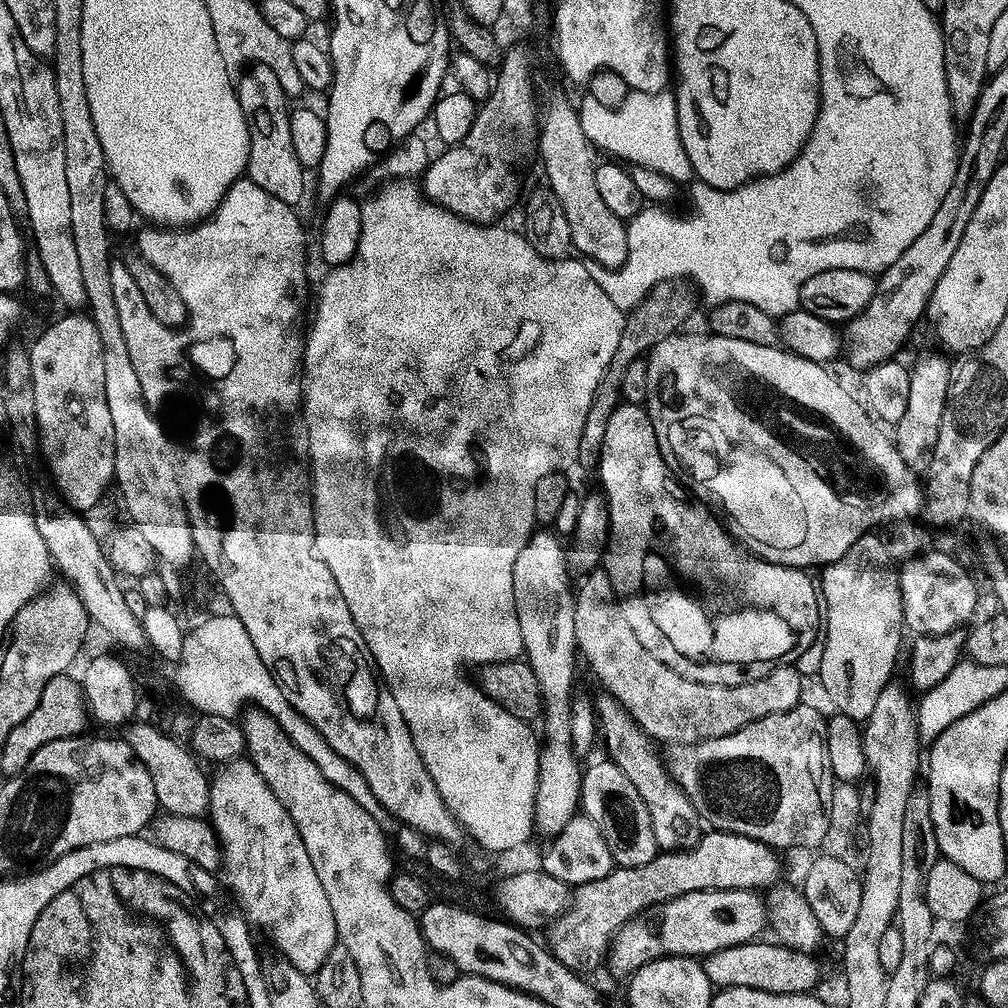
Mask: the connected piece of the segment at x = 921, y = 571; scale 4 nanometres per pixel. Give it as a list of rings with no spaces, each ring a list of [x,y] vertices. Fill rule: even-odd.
[[[929,550],[923,556],[916,556],[913,560],[903,561],[899,569],[900,578],[900,601],[904,611],[903,627],[912,631],[912,634],[919,636],[944,635],[948,631],[954,631],[961,626],[967,625],[966,622],[972,616],[972,611],[976,608],[976,584],[972,581],[973,573],[956,561],[955,555],[944,552]]]

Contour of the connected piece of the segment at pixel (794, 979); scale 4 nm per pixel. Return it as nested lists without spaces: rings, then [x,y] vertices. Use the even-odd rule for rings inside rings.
[[[779,942],[760,943],[730,946],[703,957],[706,978],[710,978],[717,989],[750,986],[750,990],[766,990],[770,994],[802,994],[815,989],[812,987],[820,980],[820,964],[813,953],[798,952]]]

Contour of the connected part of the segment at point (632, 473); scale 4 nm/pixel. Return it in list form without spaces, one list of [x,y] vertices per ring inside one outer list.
[[[621,402],[607,423],[598,475],[608,502],[606,573],[635,637],[658,662],[666,662],[670,670],[703,684],[738,686],[778,667],[795,665],[822,628],[822,600],[814,580],[807,571],[772,564],[749,552],[716,521],[717,513],[709,505],[684,497],[679,482],[664,464],[666,458],[660,453],[647,407]]]

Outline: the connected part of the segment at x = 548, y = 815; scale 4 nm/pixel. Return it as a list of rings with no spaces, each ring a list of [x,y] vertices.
[[[536,530],[528,537],[527,542],[522,546],[522,550],[518,554],[518,562],[514,562],[514,610],[518,614],[518,626],[522,626],[522,646],[524,647],[523,655],[526,657],[526,663],[534,670],[534,678],[538,678],[538,686],[540,687],[540,699],[542,701],[542,721],[544,720],[544,736],[542,732],[542,743],[540,744],[540,761],[538,762],[538,790],[536,791],[536,801],[534,802],[534,814],[536,815],[534,821],[534,828],[537,833],[540,832],[544,838],[551,838],[556,836],[561,830],[562,826],[566,826],[566,822],[570,822],[570,818],[577,815],[578,809],[581,807],[580,803],[580,778],[582,775],[582,766],[578,761],[578,757],[572,750],[572,739],[570,738],[570,718],[572,717],[572,693],[574,685],[572,679],[576,676],[576,660],[578,664],[578,649],[576,644],[574,632],[574,612],[575,612],[575,595],[574,583],[568,577],[570,573],[570,565],[566,555],[565,545],[562,543],[561,537],[552,530]]]

